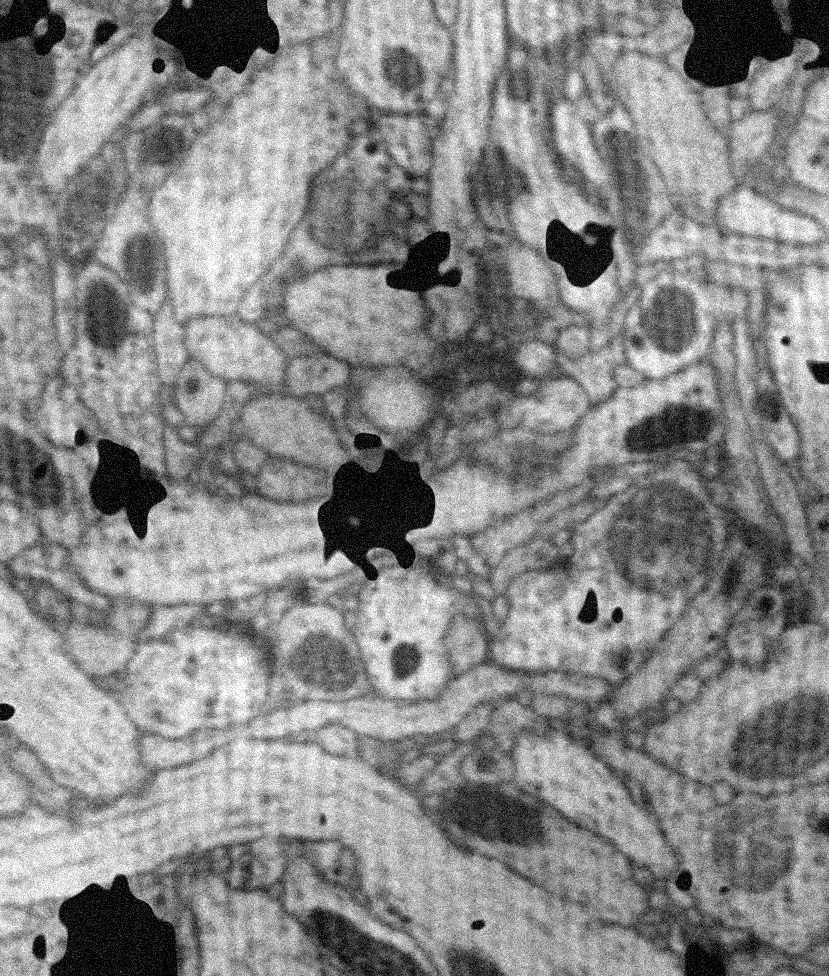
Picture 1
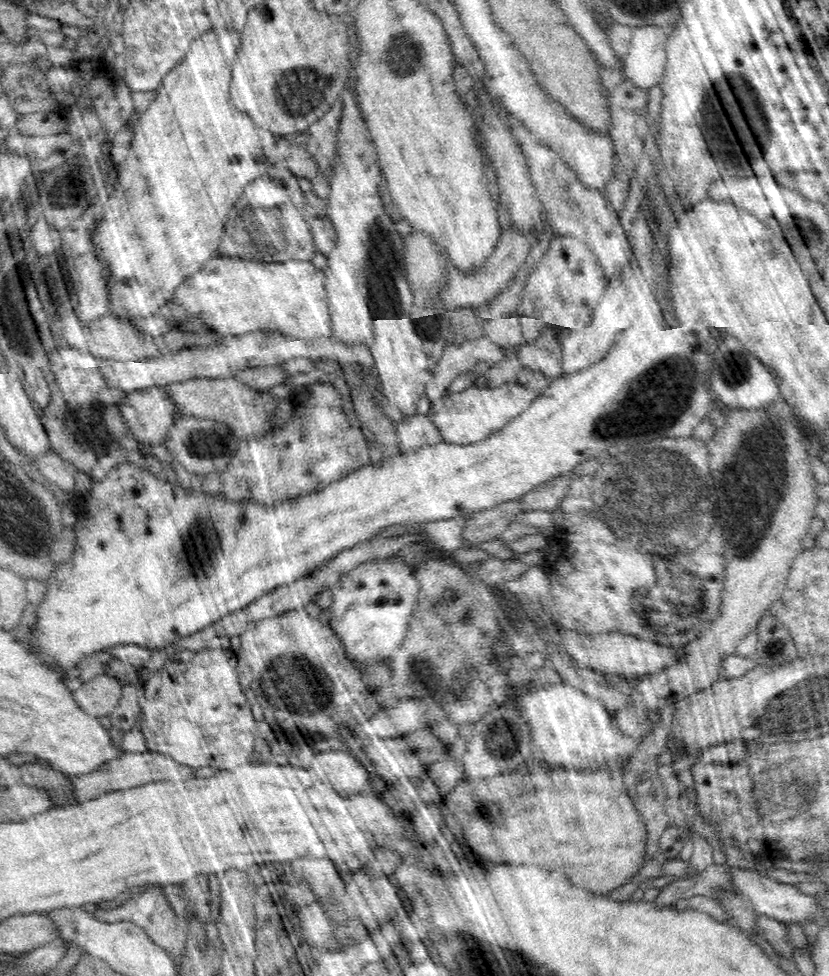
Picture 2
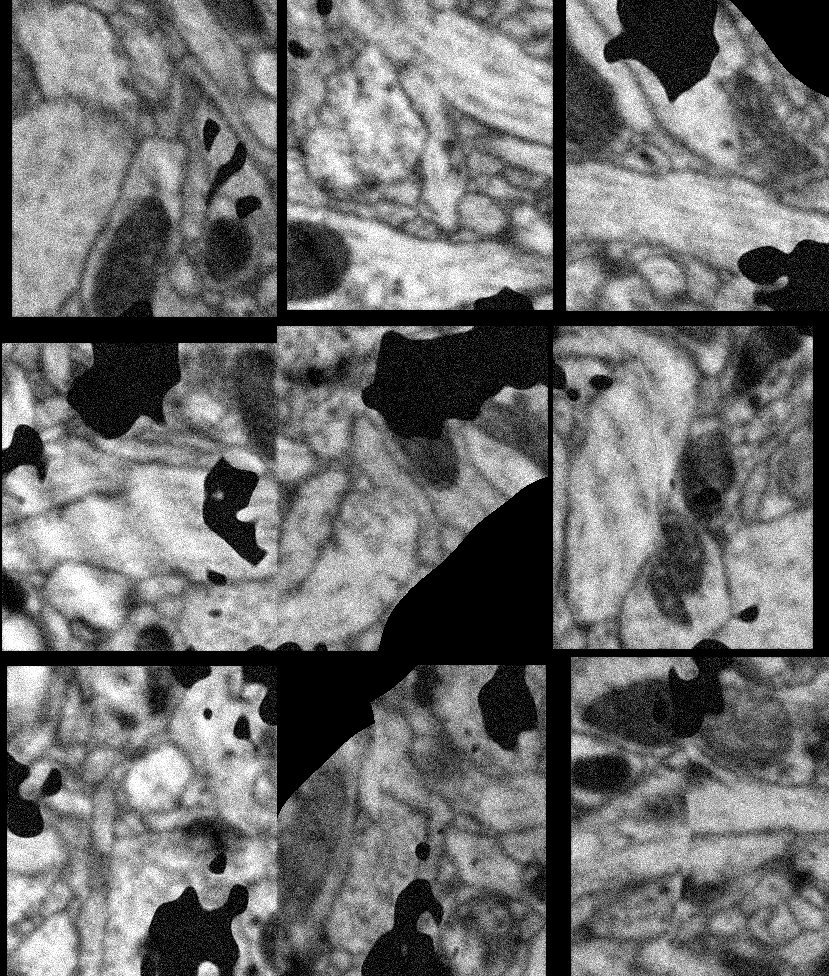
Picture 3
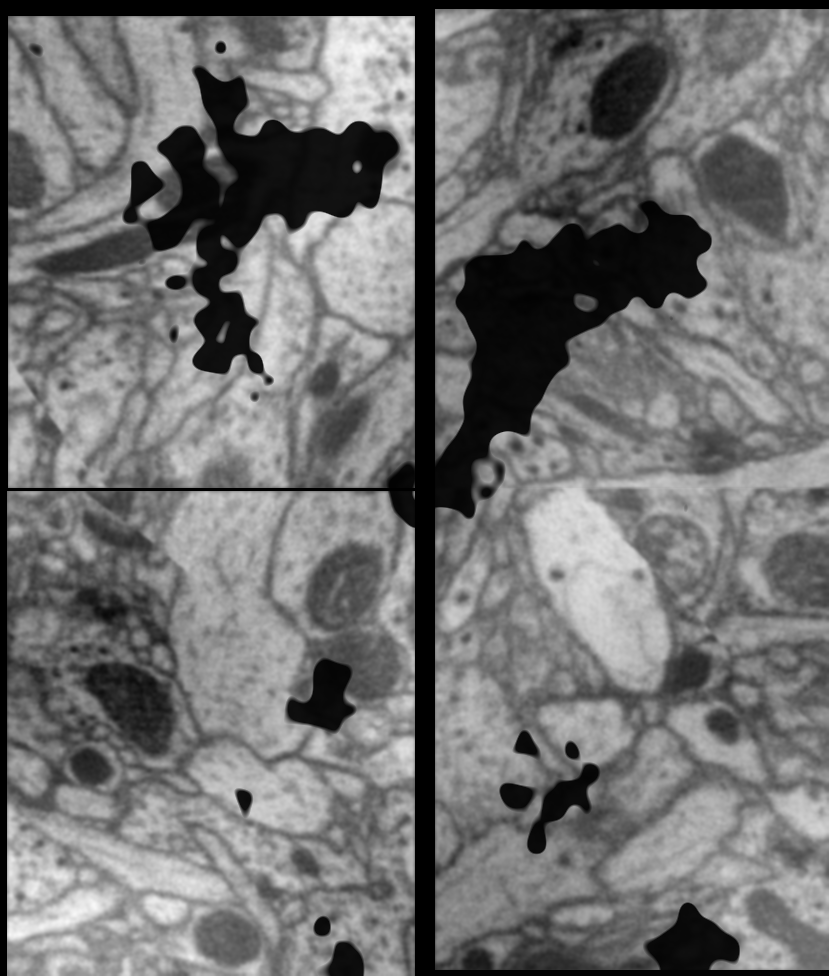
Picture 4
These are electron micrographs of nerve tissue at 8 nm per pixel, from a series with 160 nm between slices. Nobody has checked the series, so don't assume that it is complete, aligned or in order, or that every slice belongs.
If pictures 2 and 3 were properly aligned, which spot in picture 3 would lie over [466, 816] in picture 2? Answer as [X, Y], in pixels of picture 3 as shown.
[219, 560]

